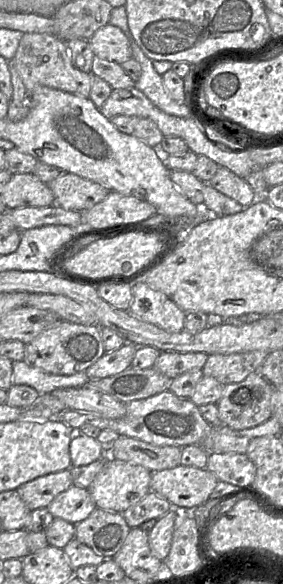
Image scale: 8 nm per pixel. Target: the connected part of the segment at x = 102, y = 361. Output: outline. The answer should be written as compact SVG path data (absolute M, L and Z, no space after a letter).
M126 342L121 348L110 353L105 353L85 372L90 380L114 376L131 367L135 356L136 345Z

